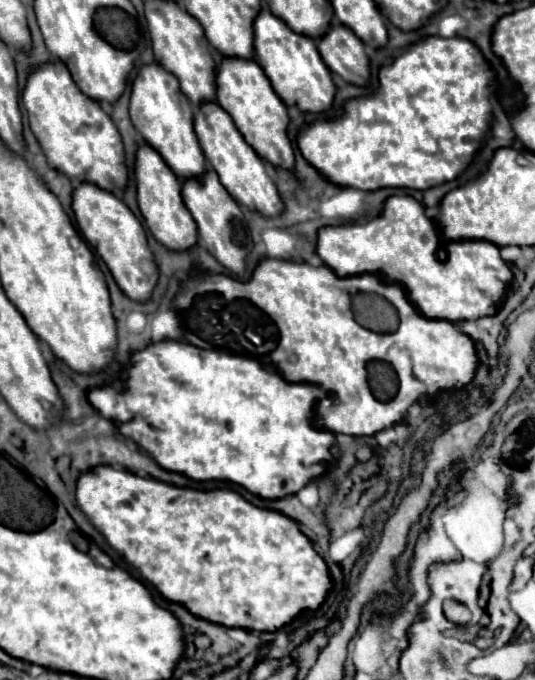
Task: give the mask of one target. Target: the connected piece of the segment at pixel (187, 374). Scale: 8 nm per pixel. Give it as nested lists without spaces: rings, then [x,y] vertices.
[[[156,342],[148,348],[144,348],[142,352],[136,352],[130,360],[130,364],[126,366],[126,392],[118,392],[112,386],[104,386],[104,388],[94,388],[88,394],[90,404],[110,422],[116,424],[118,432],[126,438],[130,438],[132,442],[136,442],[138,446],[142,446],[164,470],[172,470],[172,472],[180,472],[186,474],[192,480],[224,480],[224,482],[234,482],[242,488],[246,488],[248,492],[264,498],[264,500],[278,500],[284,496],[292,496],[298,490],[302,490],[306,484],[316,482],[326,468],[330,466],[330,462],[334,462],[332,456],[332,446],[336,442],[336,436],[324,428],[320,428],[316,424],[316,404],[326,396],[326,390],[314,384],[292,384],[286,382],[280,372],[276,372],[270,366],[260,364],[254,358],[244,358],[244,356],[232,356],[226,352],[218,352],[218,350],[204,350],[204,348],[196,348],[192,344],[184,344],[184,342]]]

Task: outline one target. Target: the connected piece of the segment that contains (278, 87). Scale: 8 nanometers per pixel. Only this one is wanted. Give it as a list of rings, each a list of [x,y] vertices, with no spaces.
[[[262,8],[256,22],[254,22],[254,48],[256,48],[256,62],[262,66],[266,76],[272,82],[274,92],[288,104],[298,106],[302,112],[320,114],[332,108],[336,86],[332,82],[332,74],[324,64],[316,42],[308,36],[292,32],[284,20],[272,16],[268,8]]]

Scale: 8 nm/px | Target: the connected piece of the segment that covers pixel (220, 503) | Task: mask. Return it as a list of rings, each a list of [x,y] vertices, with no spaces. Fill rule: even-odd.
[[[96,466],[94,472],[90,470],[80,476],[78,488],[76,488],[76,502],[82,508],[82,512],[90,518],[90,522],[104,534],[108,544],[120,556],[124,556],[126,562],[136,566],[146,582],[150,582],[164,598],[184,604],[194,616],[204,618],[208,622],[214,622],[214,624],[220,624],[226,628],[252,628],[252,630],[260,630],[260,632],[276,632],[284,624],[290,624],[302,610],[316,610],[326,600],[328,592],[332,590],[332,578],[330,578],[326,562],[322,560],[322,556],[318,556],[318,552],[314,550],[308,536],[304,536],[304,532],[300,532],[300,528],[296,528],[296,520],[292,520],[276,510],[258,508],[258,506],[246,502],[238,492],[234,492],[230,488],[220,488],[220,490],[180,488],[180,486],[172,486],[172,484],[166,484],[166,482],[160,482],[154,478],[140,478],[132,472],[116,470],[112,466]]]

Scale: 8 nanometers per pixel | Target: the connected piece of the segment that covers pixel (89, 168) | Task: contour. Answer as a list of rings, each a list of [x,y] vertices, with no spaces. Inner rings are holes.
[[[56,60],[40,66],[28,78],[22,102],[28,110],[30,128],[54,170],[62,172],[70,180],[88,182],[122,196],[128,184],[128,168],[124,164],[124,144],[120,132],[102,106],[78,90],[62,62]]]

